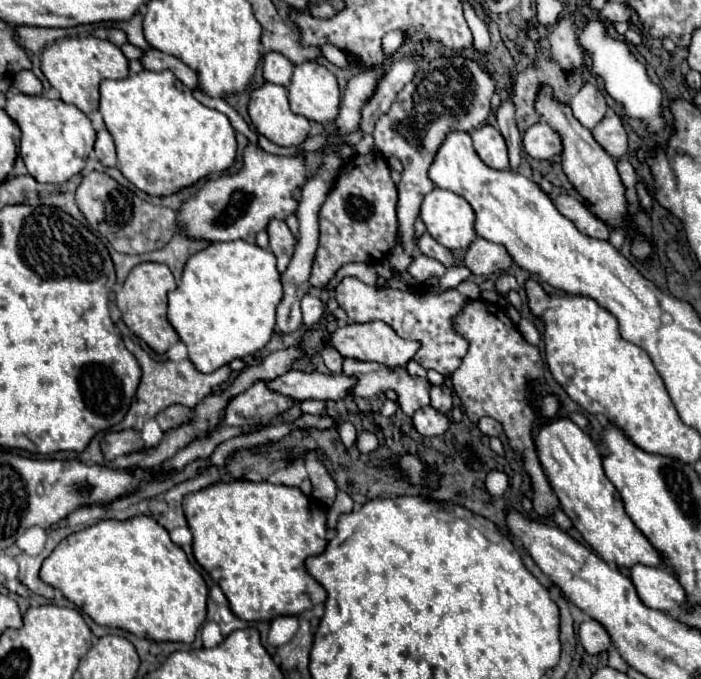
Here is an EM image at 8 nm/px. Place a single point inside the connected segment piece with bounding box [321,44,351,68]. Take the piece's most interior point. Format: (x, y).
(334, 55)

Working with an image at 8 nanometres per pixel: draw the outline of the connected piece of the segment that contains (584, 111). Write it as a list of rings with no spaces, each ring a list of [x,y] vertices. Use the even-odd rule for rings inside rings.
[[[585,84],[577,96],[573,96],[571,100],[571,110],[575,114],[575,118],[585,126],[585,128],[593,128],[597,122],[603,120],[605,112],[607,112],[607,104],[605,104],[605,96],[603,92],[593,86],[593,84]]]

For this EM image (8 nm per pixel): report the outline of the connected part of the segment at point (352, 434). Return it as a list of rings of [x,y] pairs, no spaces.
[[[344,421],[338,425],[339,436],[345,445],[345,447],[350,448],[357,440],[357,432],[352,423],[349,421]]]

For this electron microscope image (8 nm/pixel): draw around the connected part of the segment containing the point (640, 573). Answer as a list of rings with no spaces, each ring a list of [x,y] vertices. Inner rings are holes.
[[[635,564],[631,580],[641,596],[641,602],[655,610],[673,610],[685,602],[685,590],[677,578],[659,566]]]

